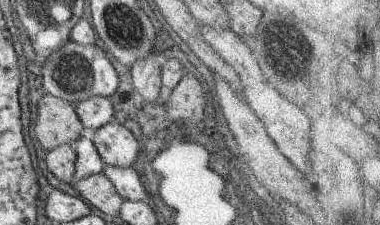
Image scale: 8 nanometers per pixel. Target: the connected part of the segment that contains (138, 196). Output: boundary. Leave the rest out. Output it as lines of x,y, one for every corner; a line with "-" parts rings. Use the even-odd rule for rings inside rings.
104,164
102,174
111,181
124,200
145,201
145,187
134,167
115,167

